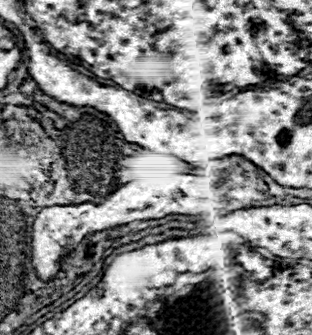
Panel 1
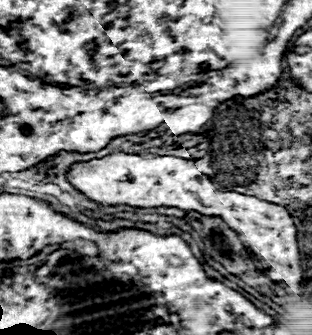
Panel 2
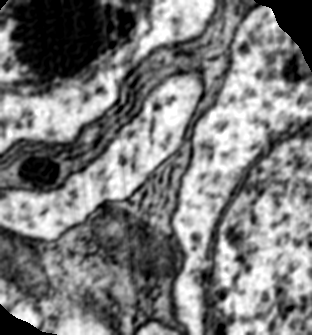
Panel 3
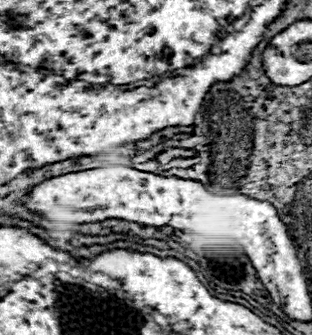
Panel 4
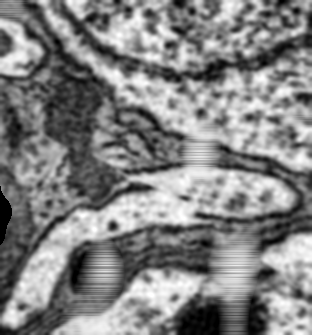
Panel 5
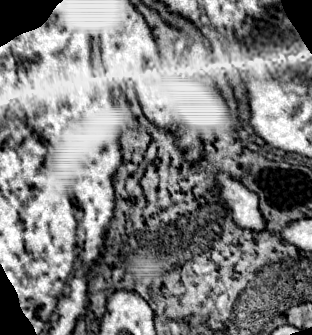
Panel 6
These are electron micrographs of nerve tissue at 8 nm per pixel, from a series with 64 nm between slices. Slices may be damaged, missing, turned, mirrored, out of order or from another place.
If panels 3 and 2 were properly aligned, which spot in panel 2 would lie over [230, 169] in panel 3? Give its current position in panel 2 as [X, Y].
[100, 99]

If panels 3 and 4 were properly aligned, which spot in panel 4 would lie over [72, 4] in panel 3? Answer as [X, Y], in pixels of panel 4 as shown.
[73, 333]

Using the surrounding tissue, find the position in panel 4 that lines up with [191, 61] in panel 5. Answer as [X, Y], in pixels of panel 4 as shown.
[110, 66]

